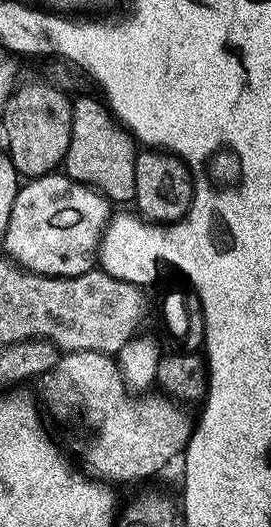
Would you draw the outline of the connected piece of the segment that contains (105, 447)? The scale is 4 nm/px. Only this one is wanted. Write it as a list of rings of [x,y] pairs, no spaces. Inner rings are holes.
[[[91,349],[90,351],[78,351],[77,353],[65,353],[61,352],[58,363],[49,371],[45,373],[42,378],[42,384],[44,384],[44,397],[48,400],[48,405],[57,413],[60,417],[65,417],[66,420],[72,421],[75,417],[80,417],[82,424],[88,428],[88,434],[85,435],[84,441],[88,446],[84,449],[84,465],[83,468],[87,470],[93,478],[99,479],[105,483],[116,481],[140,481],[143,477],[152,477],[160,468],[163,467],[167,461],[172,461],[181,456],[184,450],[188,448],[188,440],[192,438],[192,431],[194,428],[194,417],[187,413],[185,406],[183,404],[177,403],[171,396],[160,395],[164,397],[146,397],[150,395],[144,395],[141,401],[135,401],[131,397],[133,394],[130,392],[128,385],[125,384],[125,379],[120,373],[120,369],[117,365],[117,358],[115,356],[109,355],[107,353],[99,353]]]

